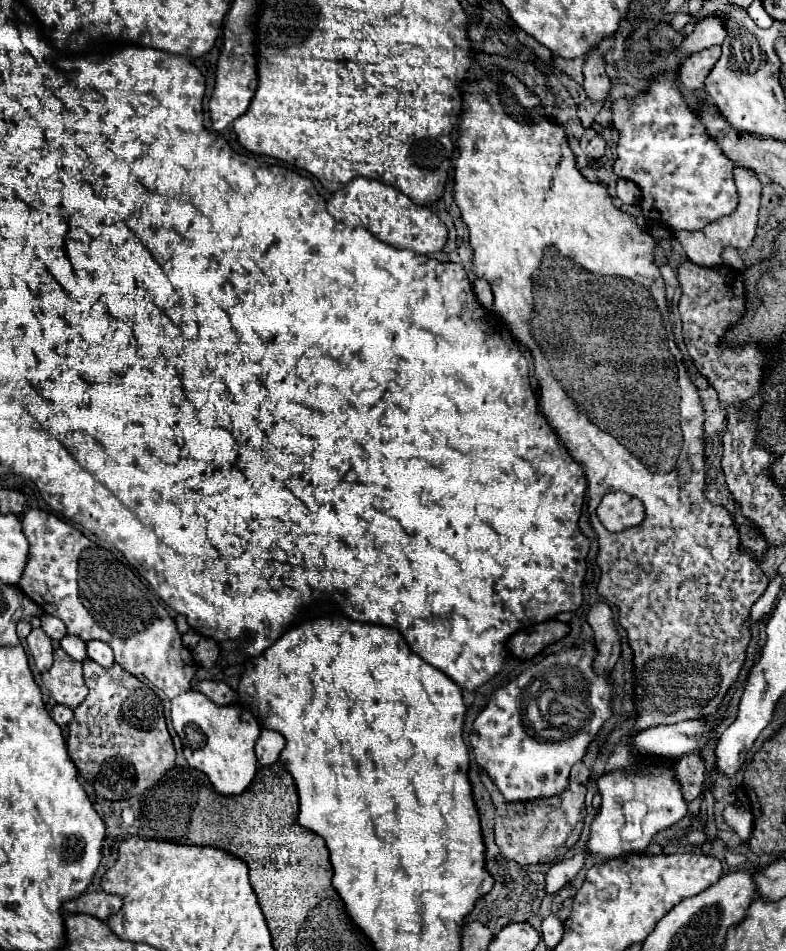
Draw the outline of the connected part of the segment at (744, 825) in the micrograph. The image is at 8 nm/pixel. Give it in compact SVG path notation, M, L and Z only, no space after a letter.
M732 803L724 809L724 819L738 833L740 839L748 841L750 831L752 831L752 815L748 807L738 807L738 803Z

